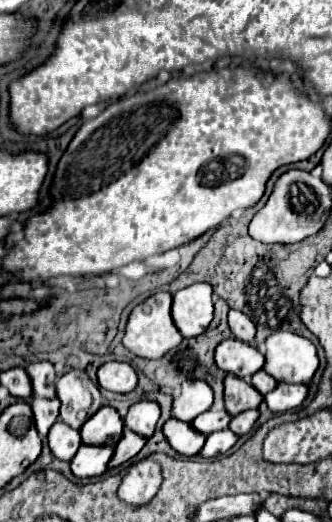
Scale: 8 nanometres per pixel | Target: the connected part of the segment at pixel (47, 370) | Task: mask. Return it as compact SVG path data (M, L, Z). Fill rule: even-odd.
M39 361L39 363L31 363L27 365L27 375L31 379L31 387L33 387L33 397L41 397L41 399L53 399L55 393L55 369L49 361Z

